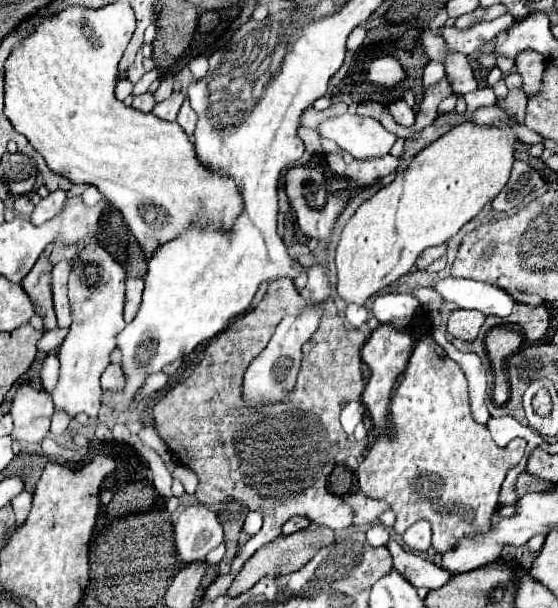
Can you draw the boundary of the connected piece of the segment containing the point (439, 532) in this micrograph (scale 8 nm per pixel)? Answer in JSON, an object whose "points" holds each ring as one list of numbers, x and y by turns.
{"points":[[432,335,422,337,408,361,402,381,392,397,390,405,392,433,380,435,364,461,360,463,356,477,364,495,386,501,396,513,396,533,404,533,418,519,432,523,432,547,438,553,452,549,464,535,482,533,490,529,490,517,498,507,498,493,506,471,514,467,526,449,524,439,514,439,506,447,498,447,486,425,474,421,468,403,468,383,460,367,446,355,446,351,434,341]]}

